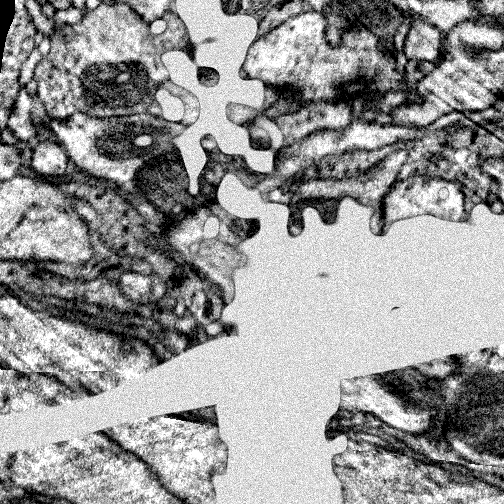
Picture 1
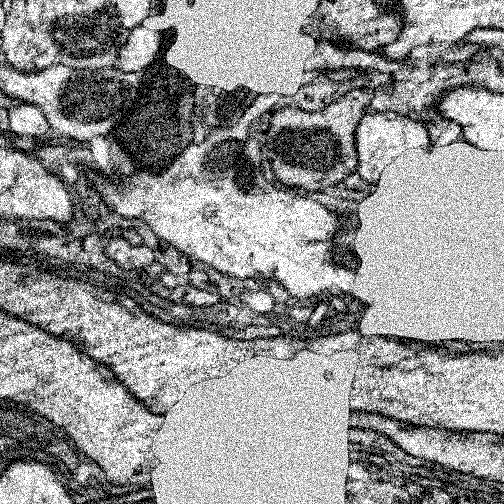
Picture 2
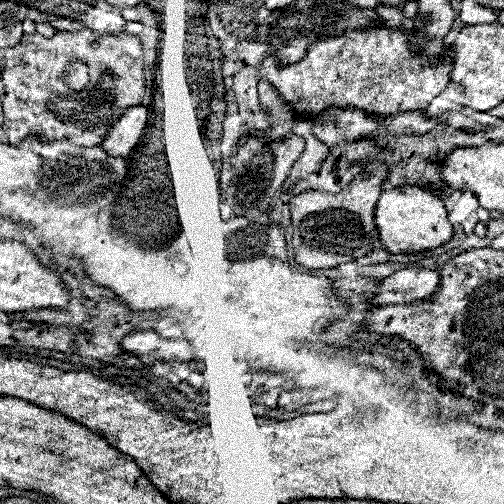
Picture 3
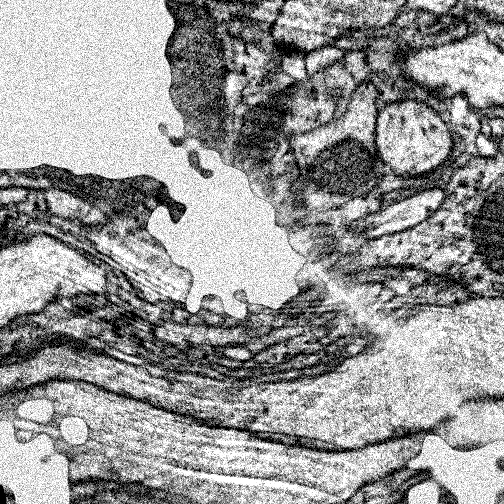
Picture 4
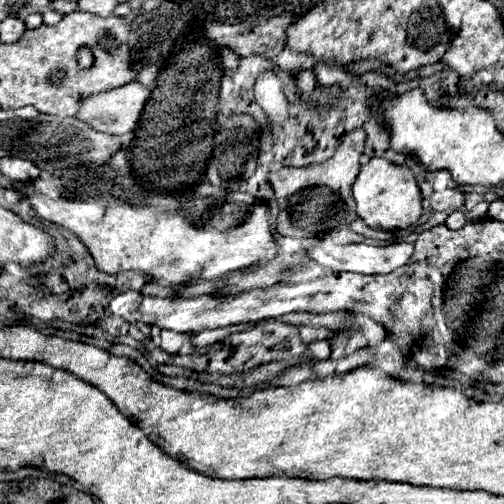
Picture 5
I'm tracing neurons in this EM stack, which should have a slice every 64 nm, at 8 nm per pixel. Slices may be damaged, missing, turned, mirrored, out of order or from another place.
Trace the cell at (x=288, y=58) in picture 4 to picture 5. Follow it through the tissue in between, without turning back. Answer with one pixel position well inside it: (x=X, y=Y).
(x=306, y=81)

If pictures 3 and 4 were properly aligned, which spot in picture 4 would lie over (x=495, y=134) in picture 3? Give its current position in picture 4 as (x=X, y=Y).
(x=460, y=32)

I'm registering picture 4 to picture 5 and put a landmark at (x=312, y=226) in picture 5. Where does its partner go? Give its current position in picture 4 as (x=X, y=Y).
(x=340, y=192)

